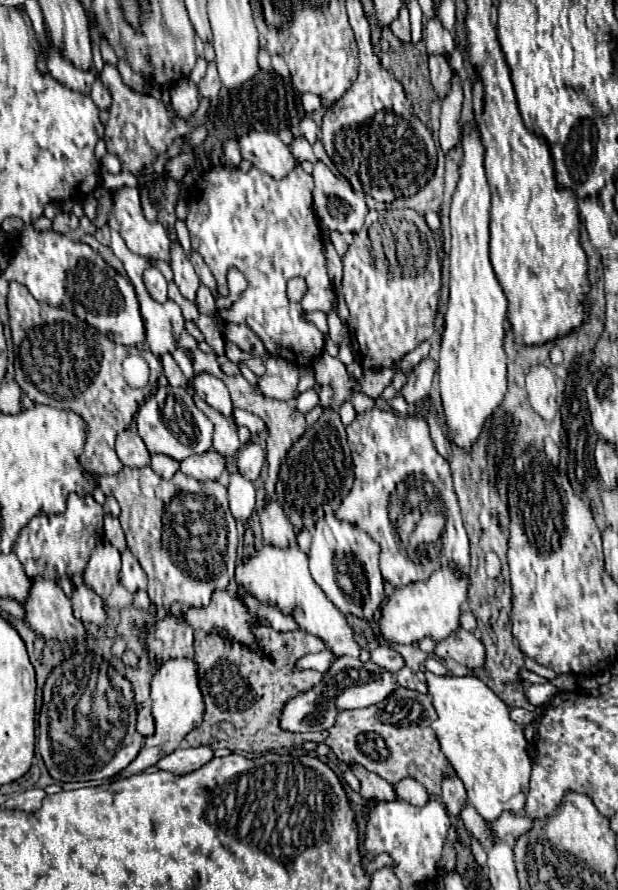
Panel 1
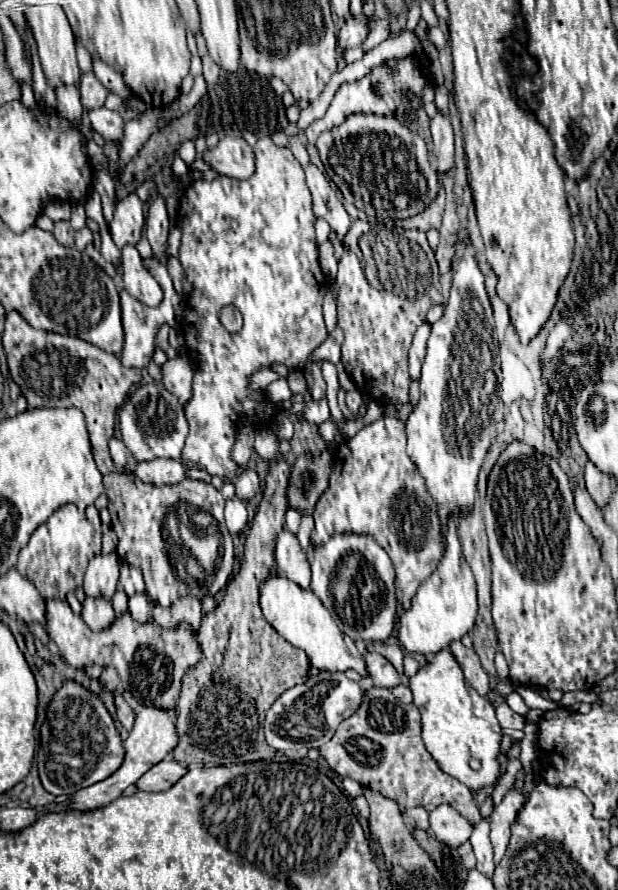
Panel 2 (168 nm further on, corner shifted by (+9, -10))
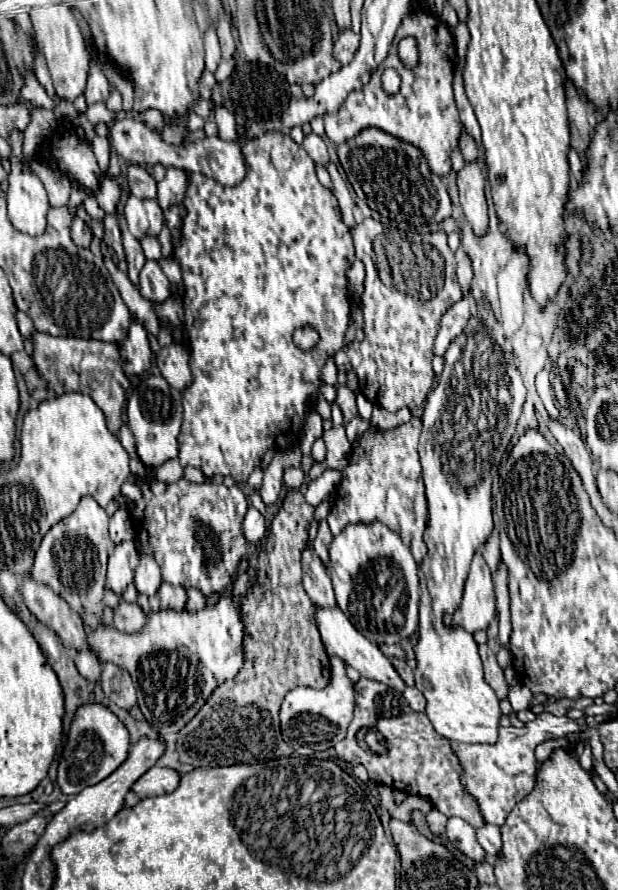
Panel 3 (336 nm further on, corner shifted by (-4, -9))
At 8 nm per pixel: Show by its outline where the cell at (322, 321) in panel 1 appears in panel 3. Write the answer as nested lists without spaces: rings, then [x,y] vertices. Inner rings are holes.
[[[337,385],[337,399],[335,403],[341,407],[345,421],[351,421],[351,417],[357,413],[357,405],[355,405],[355,395],[349,387],[345,385]]]

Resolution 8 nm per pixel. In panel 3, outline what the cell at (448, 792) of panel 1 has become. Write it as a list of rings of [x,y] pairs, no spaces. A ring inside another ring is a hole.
[[[451,817],[447,823],[447,839],[455,849],[471,857],[473,861],[485,861],[485,851],[475,837],[475,829],[461,817]]]

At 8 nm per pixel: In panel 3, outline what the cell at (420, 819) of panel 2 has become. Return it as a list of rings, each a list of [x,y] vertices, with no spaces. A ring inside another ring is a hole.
[[[431,809],[427,813],[427,823],[429,823],[429,829],[435,833],[435,835],[443,835],[445,833],[445,825],[447,825],[447,817],[437,811],[437,809]]]

